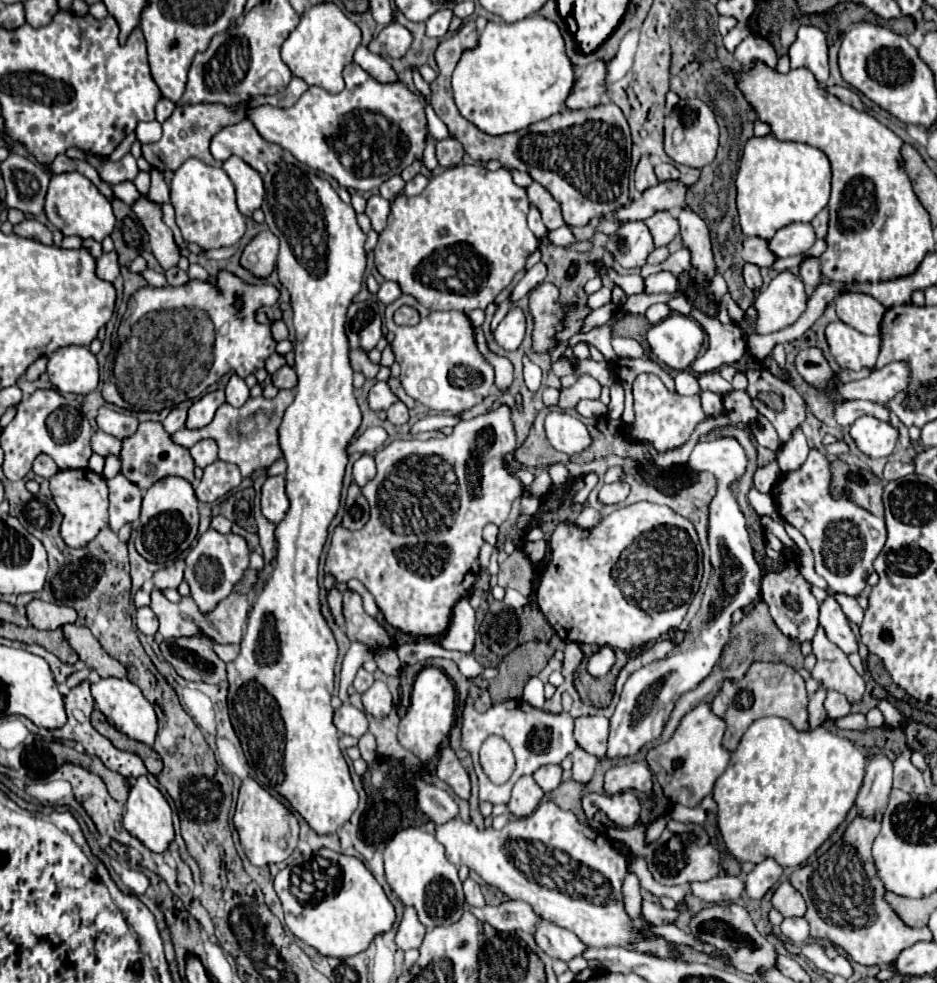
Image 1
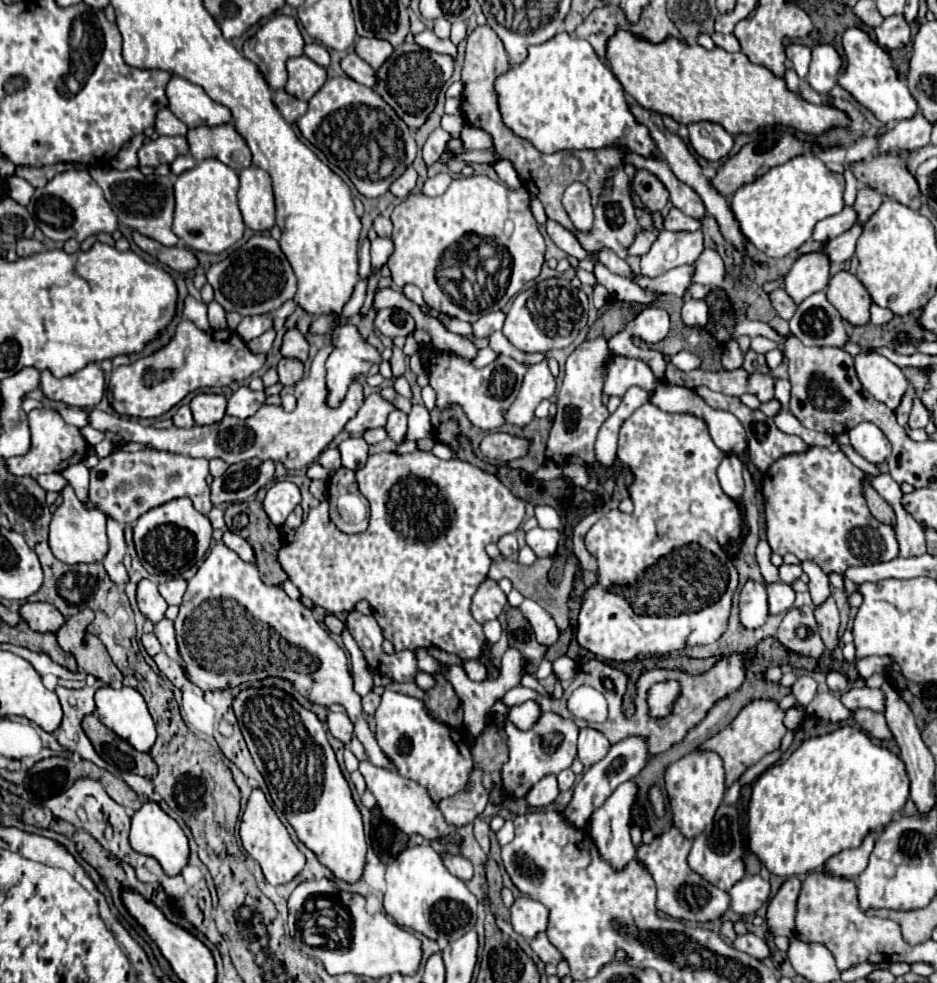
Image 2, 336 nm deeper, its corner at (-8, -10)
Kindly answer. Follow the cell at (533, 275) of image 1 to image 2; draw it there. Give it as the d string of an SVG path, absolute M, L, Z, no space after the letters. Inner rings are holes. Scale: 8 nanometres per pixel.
M502 310L482 316L478 322L474 322L474 336L478 336L478 338L486 338L486 336L490 336L492 332L502 330L504 316L506 316L506 314L504 314Z

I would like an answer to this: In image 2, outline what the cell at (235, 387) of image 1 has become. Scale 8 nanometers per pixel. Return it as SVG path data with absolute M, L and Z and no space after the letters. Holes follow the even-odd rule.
M240 386L228 400L226 414L236 418L252 416L264 402L264 392L254 392L248 386Z

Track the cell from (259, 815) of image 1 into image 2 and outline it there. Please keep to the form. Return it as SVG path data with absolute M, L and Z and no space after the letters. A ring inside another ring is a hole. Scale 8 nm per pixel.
M254 790L248 798L248 804L246 804L246 810L242 816L242 824L240 824L240 838L242 838L244 850L260 864L262 874L270 884L290 882L296 874L302 872L306 858L292 842L286 826L280 822L280 818L268 804L262 790Z

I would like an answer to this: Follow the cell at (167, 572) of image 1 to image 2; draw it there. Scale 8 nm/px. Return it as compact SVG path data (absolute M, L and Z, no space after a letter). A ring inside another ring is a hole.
M180 576L179 578L172 578L164 584L160 584L160 594L168 604L180 604L182 596L186 592L186 580Z

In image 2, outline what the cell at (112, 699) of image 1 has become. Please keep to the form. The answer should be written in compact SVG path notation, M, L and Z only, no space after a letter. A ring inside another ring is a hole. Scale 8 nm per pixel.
M102 686L96 692L96 714L98 718L122 740L130 742L136 750L140 752L150 752L150 748L156 742L156 728L152 722L152 716L146 708L144 698L134 690L134 688L112 688L112 686Z

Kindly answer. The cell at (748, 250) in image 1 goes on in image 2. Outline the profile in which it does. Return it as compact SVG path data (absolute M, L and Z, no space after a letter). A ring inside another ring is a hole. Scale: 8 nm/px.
M854 224L848 232L844 232L842 236L828 240L828 242L816 242L816 240L808 240L806 244L802 244L802 248L798 248L798 256L802 256L802 252L826 252L826 256L830 256L830 262L848 262L854 256L854 246L856 240L862 232L860 224Z

